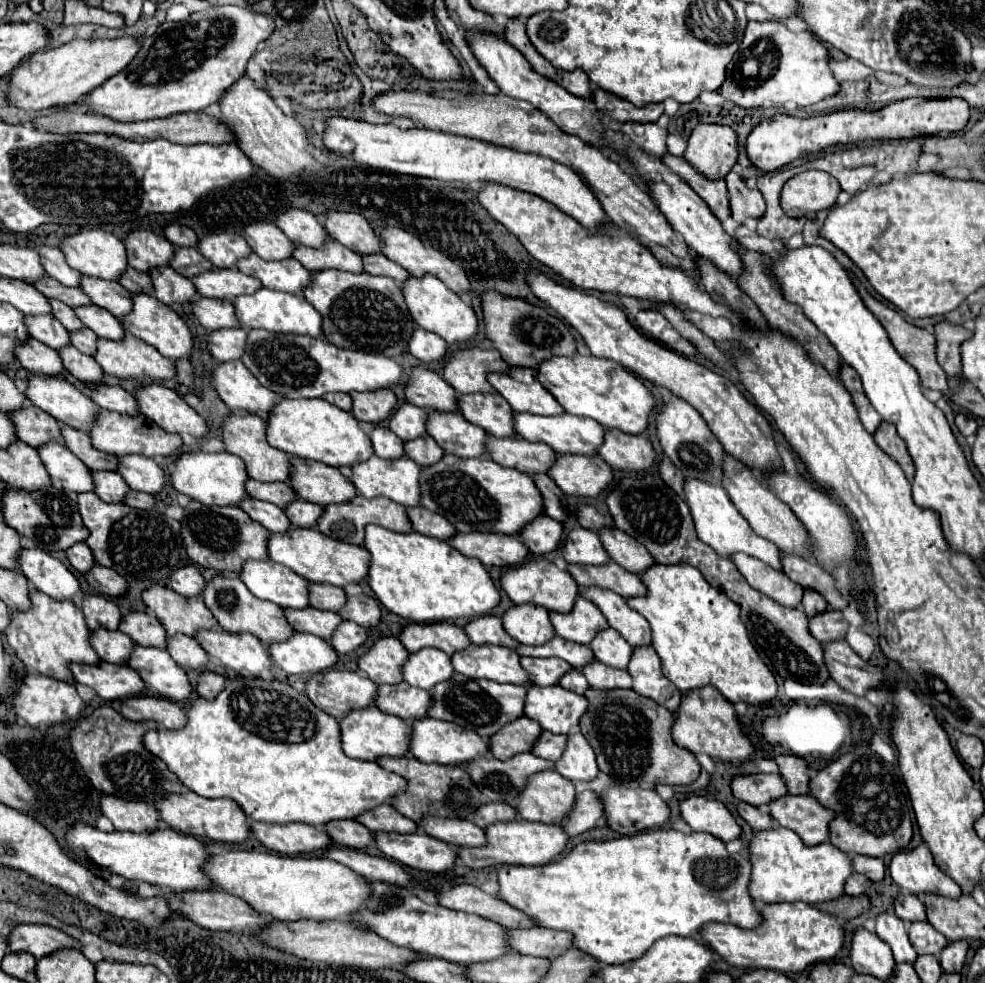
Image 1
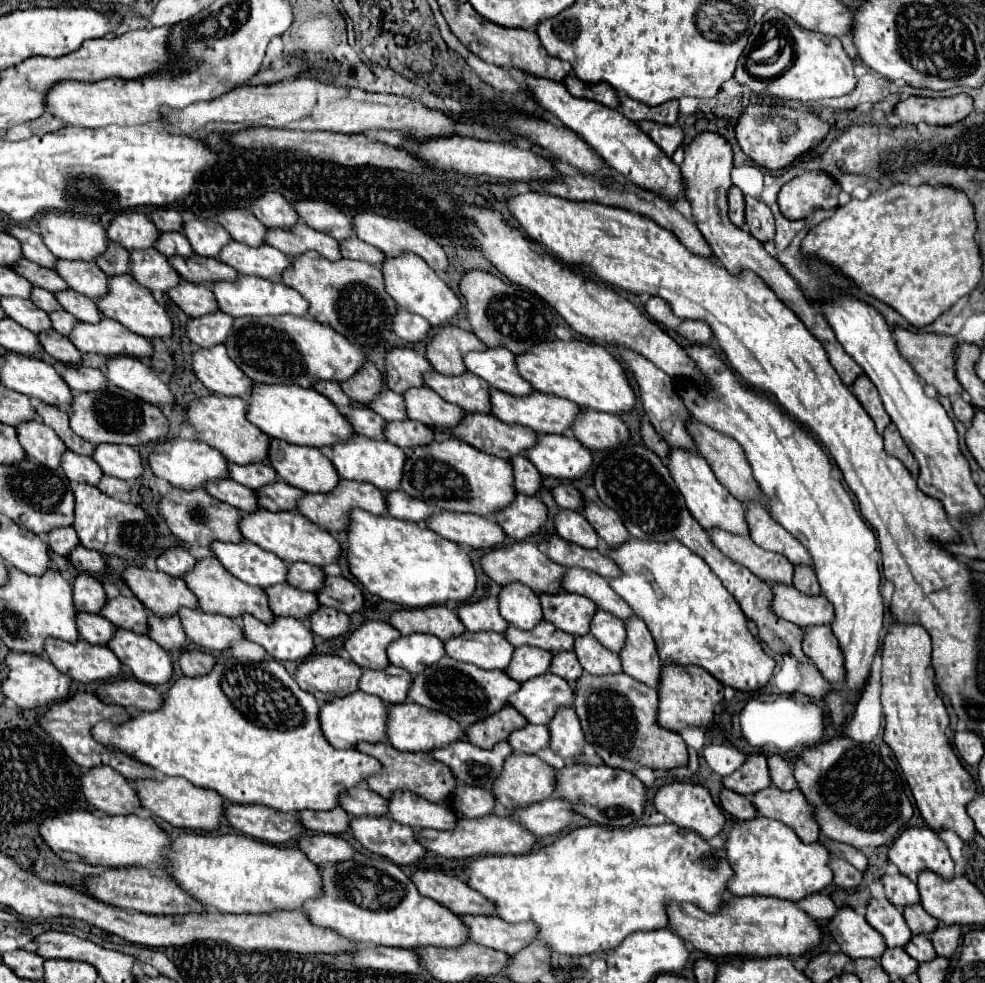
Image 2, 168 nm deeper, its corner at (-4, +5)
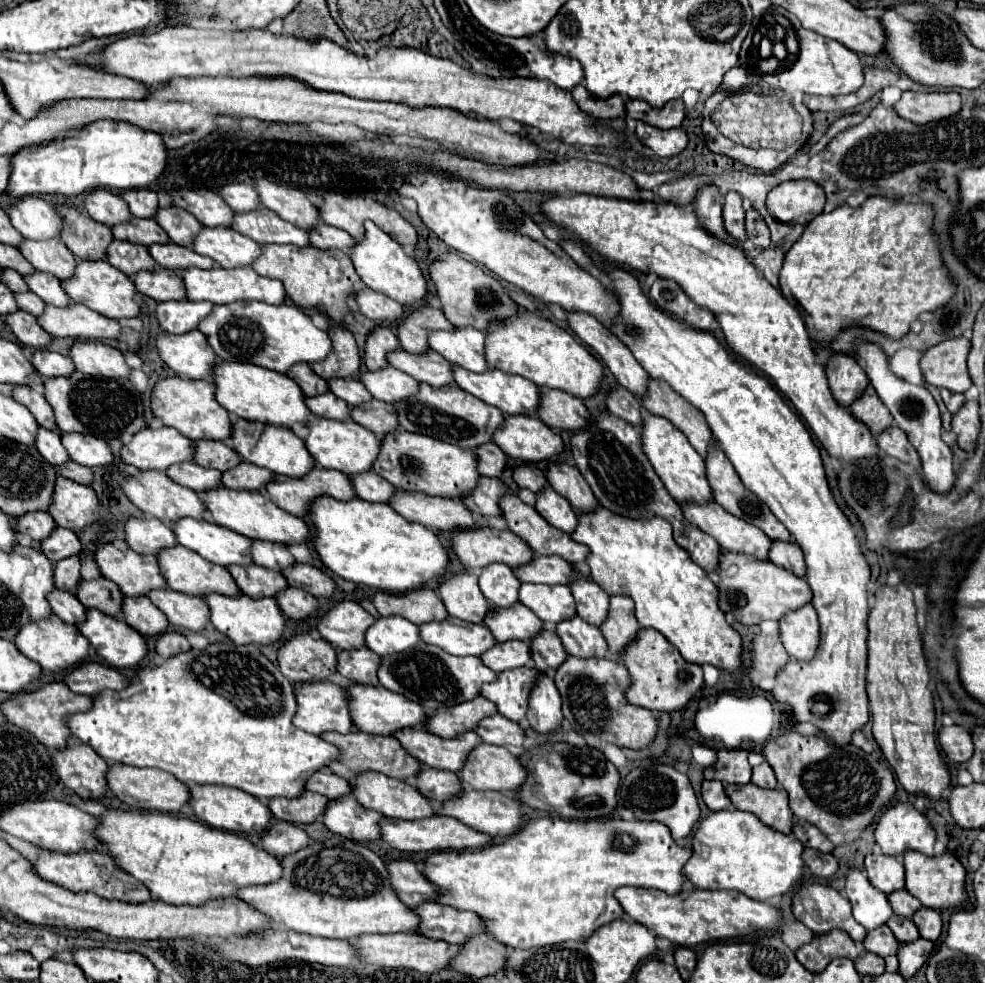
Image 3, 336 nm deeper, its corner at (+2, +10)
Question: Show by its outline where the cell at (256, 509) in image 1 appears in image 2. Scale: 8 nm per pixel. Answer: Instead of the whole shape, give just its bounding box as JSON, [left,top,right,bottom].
[203,479,259,513]

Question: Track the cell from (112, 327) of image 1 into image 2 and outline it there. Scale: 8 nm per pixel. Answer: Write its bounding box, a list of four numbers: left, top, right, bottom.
[55,289,101,323]

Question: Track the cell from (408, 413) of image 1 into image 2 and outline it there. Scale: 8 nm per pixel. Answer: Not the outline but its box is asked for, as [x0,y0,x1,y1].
[367,389,405,421]

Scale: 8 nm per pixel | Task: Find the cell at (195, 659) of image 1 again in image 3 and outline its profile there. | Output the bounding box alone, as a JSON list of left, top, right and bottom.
[123,596,169,636]

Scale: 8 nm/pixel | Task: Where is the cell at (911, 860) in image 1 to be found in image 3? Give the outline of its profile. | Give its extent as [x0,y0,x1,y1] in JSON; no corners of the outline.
[875,804,935,858]

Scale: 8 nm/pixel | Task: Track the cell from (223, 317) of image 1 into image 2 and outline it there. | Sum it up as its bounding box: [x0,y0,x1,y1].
[167,281,217,317]

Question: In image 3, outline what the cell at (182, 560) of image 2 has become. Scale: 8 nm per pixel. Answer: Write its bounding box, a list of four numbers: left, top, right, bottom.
[125,518,177,556]

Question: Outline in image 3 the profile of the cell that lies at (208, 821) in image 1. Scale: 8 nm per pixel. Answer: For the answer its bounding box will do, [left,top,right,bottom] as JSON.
[107,766,191,814]

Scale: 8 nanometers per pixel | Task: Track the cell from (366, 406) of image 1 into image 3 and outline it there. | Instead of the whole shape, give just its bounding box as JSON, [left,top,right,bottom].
[311,326,361,380]

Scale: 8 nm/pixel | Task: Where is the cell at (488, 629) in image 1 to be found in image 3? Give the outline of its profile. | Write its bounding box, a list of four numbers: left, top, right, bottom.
[439,574,489,624]

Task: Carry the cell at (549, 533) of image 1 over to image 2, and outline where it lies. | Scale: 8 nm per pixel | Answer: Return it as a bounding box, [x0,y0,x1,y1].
[495,493,547,541]

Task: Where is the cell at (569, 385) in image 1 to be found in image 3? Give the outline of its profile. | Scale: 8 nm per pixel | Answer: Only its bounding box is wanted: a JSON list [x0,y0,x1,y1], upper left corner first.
[485,314,603,400]

